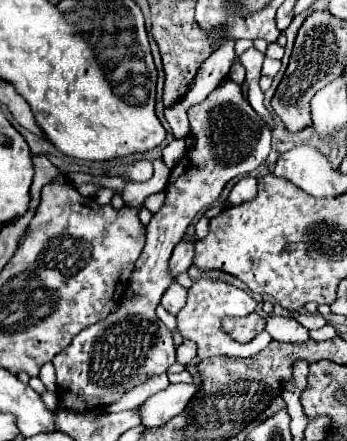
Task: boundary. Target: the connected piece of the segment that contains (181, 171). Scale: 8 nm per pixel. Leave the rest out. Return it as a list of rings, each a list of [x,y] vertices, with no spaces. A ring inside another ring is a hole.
[[[226,78],[224,84],[206,100],[192,106],[188,110],[188,118],[192,126],[190,136],[196,138],[196,144],[172,168],[170,182],[166,186],[166,204],[152,216],[146,228],[146,246],[130,276],[130,288],[134,292],[132,300],[122,302],[108,318],[82,330],[74,336],[70,346],[52,360],[56,366],[58,396],[72,412],[104,408],[130,388],[166,372],[176,362],[172,332],[156,316],[162,292],[172,284],[168,272],[172,250],[186,234],[196,212],[210,208],[232,178],[246,176],[270,154],[270,128],[250,108],[240,84],[230,78]]]

